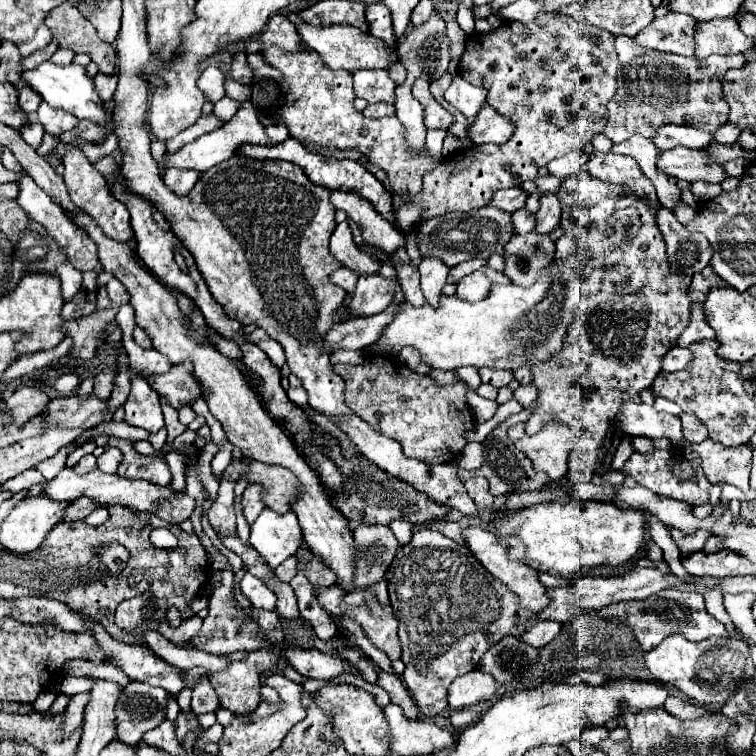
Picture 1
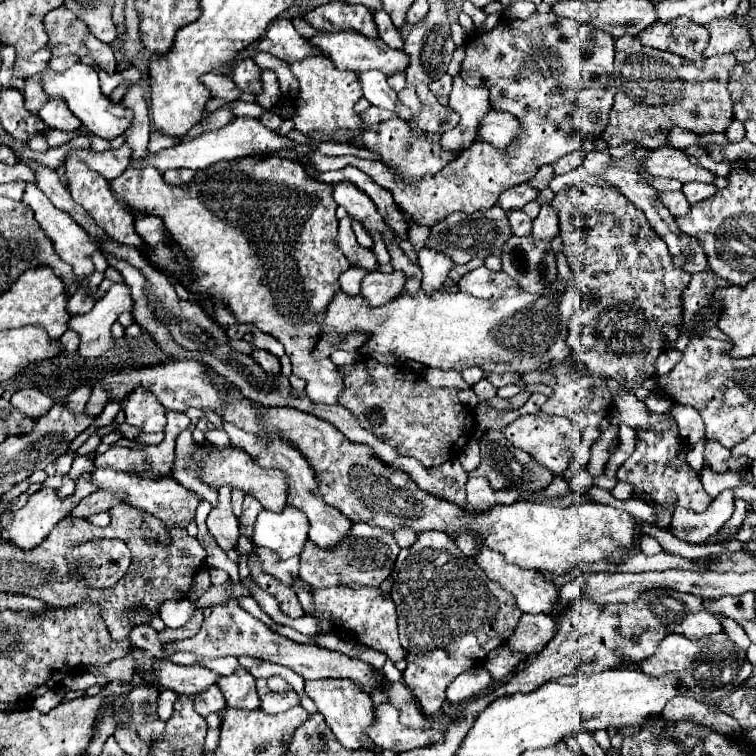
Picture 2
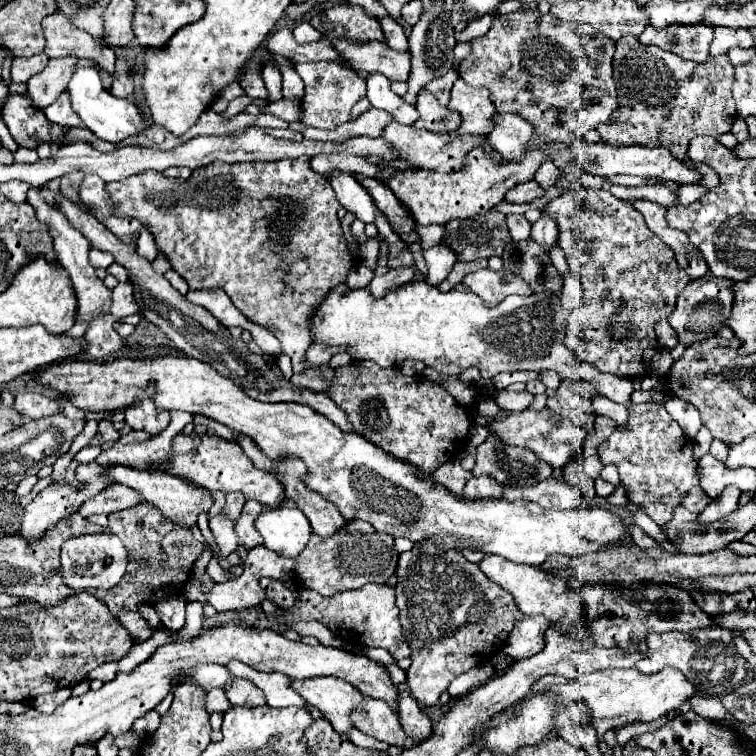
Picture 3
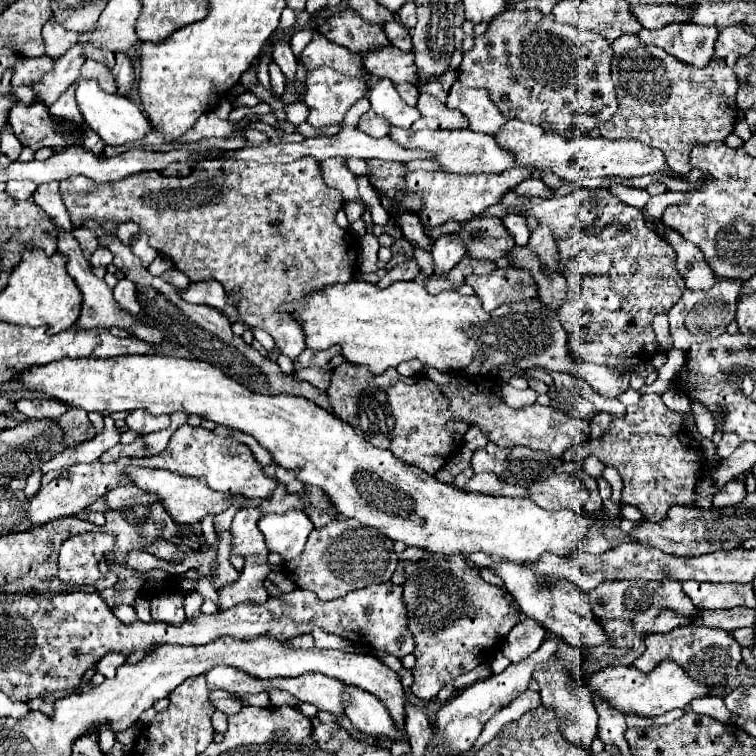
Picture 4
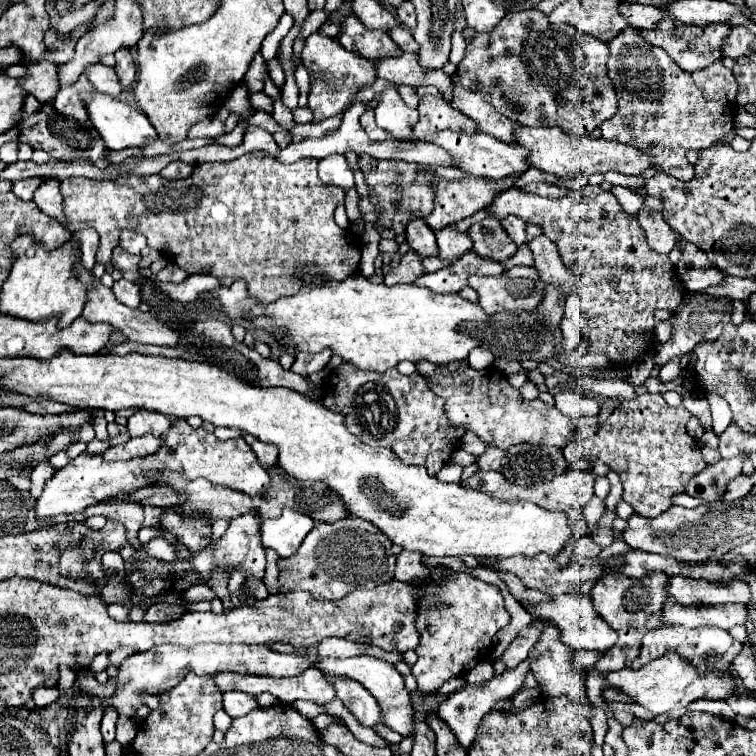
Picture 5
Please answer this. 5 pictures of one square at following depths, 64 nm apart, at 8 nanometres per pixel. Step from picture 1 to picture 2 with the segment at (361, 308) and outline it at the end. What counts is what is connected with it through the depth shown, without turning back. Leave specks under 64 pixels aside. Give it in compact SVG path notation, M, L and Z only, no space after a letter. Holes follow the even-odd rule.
M368 272L360 284L360 296L368 302L372 308L380 308L388 302L392 302L396 296L400 296L404 290L404 274L402 272L392 272L392 274L382 274L382 272Z

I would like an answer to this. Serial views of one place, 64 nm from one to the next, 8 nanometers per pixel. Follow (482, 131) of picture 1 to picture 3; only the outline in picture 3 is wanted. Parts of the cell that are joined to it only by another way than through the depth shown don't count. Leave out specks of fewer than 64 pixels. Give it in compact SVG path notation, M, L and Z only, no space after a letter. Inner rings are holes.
M496 114L492 124L494 128L486 134L488 144L500 152L504 160L520 160L532 136L532 126L516 114Z

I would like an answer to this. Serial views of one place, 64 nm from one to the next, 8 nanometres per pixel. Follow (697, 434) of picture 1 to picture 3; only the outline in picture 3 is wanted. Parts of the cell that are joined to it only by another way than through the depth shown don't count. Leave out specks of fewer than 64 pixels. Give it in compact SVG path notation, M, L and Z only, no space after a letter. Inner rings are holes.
M671 395L666 396L666 406L664 408L680 424L680 428L684 430L684 436L688 440L694 440L696 434L698 434L698 430L700 430L700 426L702 426L700 412L692 404L682 402L680 398L674 398Z

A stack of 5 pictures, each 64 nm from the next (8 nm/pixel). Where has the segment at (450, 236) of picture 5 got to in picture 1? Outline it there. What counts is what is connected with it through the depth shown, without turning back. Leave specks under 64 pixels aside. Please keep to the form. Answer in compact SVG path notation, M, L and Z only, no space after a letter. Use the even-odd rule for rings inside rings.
M422 258L420 264L420 282L422 282L422 292L428 300L428 304L432 308L438 308L438 300L442 296L442 286L446 284L448 278L448 266L440 264L440 260L432 260L432 258Z

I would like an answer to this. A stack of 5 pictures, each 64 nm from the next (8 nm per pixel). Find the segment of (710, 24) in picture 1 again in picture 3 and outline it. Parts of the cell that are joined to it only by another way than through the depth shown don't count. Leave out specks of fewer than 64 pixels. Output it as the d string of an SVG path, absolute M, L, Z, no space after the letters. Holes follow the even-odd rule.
M714 26L714 40L710 44L710 56L726 54L732 46L750 48L754 46L754 38L746 28L728 28L728 26Z

